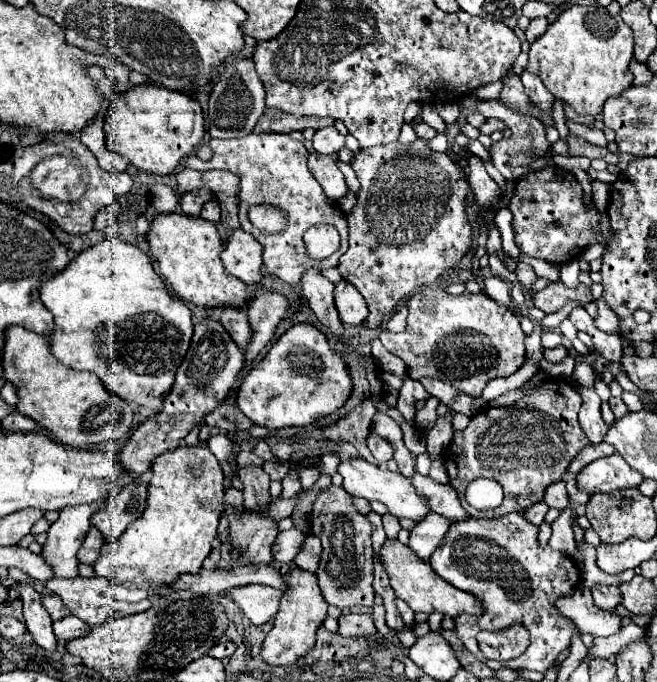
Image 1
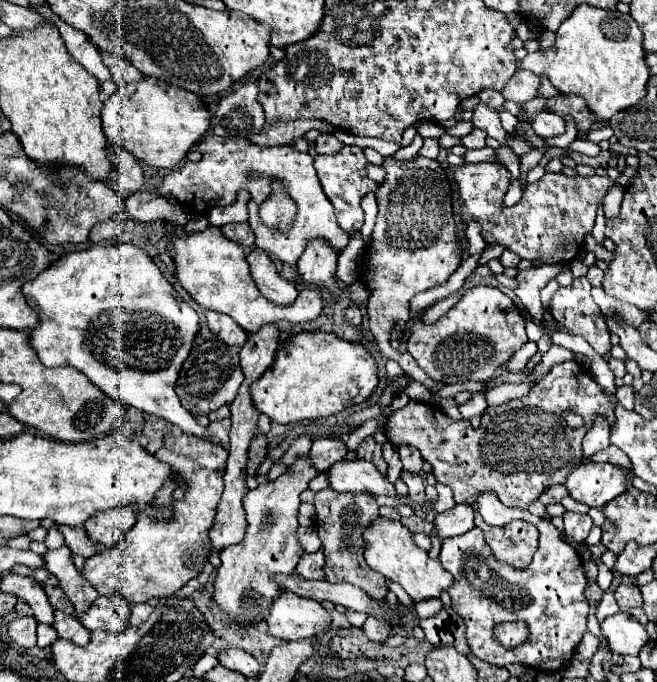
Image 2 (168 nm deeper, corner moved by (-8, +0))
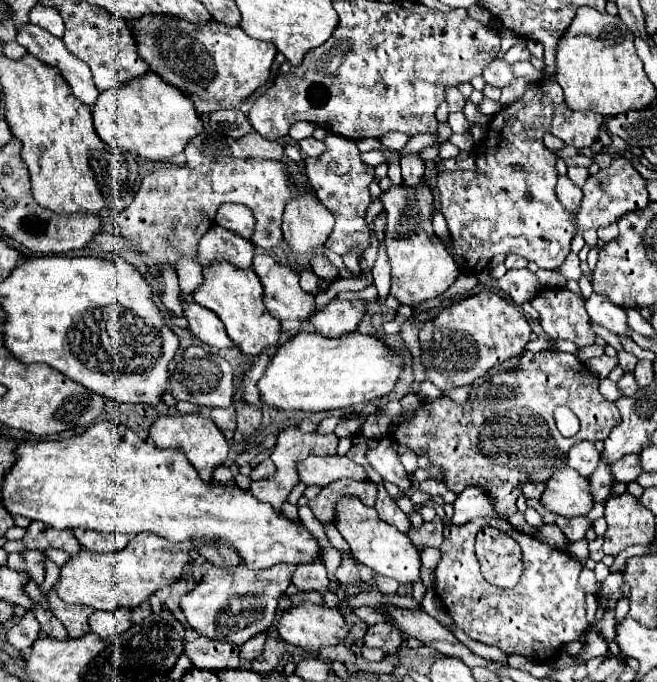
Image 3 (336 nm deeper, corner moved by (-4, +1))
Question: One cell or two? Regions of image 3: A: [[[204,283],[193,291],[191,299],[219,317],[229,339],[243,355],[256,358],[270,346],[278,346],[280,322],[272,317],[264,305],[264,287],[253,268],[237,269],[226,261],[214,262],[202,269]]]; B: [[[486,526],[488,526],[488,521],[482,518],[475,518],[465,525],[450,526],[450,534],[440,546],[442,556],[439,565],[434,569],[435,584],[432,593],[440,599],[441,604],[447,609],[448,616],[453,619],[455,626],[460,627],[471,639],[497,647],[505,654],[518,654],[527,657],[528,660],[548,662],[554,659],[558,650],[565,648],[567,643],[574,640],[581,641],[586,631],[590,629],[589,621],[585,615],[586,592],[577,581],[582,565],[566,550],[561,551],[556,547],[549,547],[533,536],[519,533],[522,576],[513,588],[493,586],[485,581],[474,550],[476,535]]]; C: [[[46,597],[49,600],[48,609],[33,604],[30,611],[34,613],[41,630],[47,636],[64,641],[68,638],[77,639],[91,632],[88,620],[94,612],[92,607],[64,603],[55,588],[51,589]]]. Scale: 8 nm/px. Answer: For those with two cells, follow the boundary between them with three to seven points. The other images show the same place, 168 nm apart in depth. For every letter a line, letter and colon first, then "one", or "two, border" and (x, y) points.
A: one
B: one
C: two, border (47, 609), (62, 624), (68, 637)

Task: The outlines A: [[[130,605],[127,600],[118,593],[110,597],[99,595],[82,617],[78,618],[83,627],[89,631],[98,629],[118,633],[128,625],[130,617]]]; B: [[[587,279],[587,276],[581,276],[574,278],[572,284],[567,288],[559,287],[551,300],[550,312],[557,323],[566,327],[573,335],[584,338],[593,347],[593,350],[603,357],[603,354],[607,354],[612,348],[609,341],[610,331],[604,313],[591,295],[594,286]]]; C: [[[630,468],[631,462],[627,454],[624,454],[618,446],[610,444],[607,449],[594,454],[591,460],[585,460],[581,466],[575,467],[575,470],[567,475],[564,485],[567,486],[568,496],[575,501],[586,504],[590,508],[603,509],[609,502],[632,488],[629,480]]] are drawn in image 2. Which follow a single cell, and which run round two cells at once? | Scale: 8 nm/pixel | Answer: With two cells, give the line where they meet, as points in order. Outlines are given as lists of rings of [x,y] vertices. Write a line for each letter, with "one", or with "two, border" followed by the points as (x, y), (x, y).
A: one
B: one
C: two, border (591, 461), (608, 461), (612, 464), (617, 464), (621, 468), (628, 469)

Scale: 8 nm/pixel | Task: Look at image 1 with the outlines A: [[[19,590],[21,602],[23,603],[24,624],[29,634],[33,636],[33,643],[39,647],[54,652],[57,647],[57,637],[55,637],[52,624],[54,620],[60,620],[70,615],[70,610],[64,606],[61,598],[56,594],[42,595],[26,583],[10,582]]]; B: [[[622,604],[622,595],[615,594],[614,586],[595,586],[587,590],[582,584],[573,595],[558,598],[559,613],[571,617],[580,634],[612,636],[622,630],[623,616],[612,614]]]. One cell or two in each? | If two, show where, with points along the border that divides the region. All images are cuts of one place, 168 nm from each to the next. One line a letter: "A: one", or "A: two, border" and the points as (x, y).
A: two, border (42, 595), (41, 602), (43, 608), (53, 621)
B: two, border (590, 590), (593, 602), (601, 609), (611, 613)

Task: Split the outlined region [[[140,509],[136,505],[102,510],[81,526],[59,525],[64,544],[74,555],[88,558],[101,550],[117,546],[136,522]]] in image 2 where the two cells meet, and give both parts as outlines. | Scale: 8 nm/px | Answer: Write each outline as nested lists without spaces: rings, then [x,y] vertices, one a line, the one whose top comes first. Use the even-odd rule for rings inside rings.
[[[136,505],[98,511],[84,522],[85,531],[101,548],[113,548],[129,533],[139,512]]]
[[[59,525],[59,530],[62,536],[64,536],[64,544],[74,552],[74,555],[83,555],[88,558],[101,550],[101,545],[88,537],[84,525]]]

